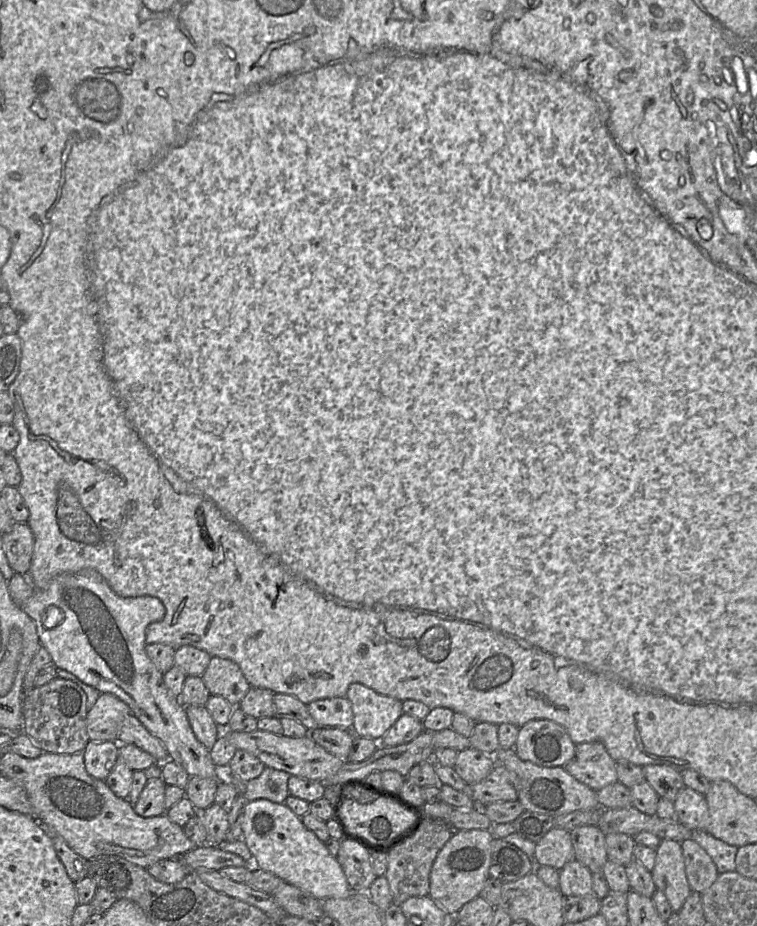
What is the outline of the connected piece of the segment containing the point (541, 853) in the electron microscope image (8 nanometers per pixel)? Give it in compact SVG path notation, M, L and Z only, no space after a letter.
M553 827L536 843L533 856L535 868L549 866L560 870L573 859L570 832L565 829Z

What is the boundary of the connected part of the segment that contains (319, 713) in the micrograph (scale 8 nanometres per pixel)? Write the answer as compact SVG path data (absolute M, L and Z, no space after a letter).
M346 697L317 700L309 703L307 708L320 727L352 729L353 711Z

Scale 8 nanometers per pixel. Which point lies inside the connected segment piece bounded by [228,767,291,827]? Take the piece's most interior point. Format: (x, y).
(272, 785)

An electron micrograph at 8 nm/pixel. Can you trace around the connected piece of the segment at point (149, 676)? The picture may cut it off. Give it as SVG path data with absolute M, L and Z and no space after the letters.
M75 573L56 576L44 589L36 589L22 605L22 610L33 619L41 646L51 656L58 669L75 675L83 683L101 694L109 693L128 705L130 712L165 746L168 760L180 765L190 776L221 778L221 771L213 763L209 750L196 738L188 721L185 705L175 697L163 681L163 673L146 652L146 628L163 619L165 607L155 596L122 597L98 574Z

